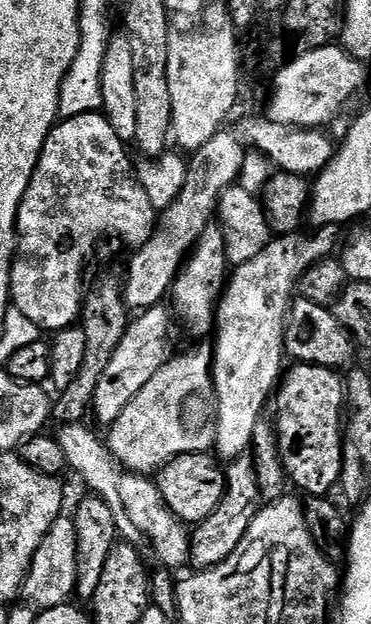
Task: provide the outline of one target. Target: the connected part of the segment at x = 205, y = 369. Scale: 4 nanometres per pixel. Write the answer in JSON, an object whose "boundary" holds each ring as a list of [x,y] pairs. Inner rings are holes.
{"boundary":[[[209,347],[186,352],[183,356],[175,355],[124,408],[120,418],[110,428],[114,432],[112,449],[127,469],[152,474],[156,468],[163,469],[177,456],[193,452],[209,453],[215,447],[218,434],[218,396],[214,389],[213,363],[214,353]],[[178,403],[186,404],[190,412],[178,412],[174,416],[173,410],[166,408],[166,404]],[[201,408],[206,411],[206,421],[203,424],[194,413]]]}

